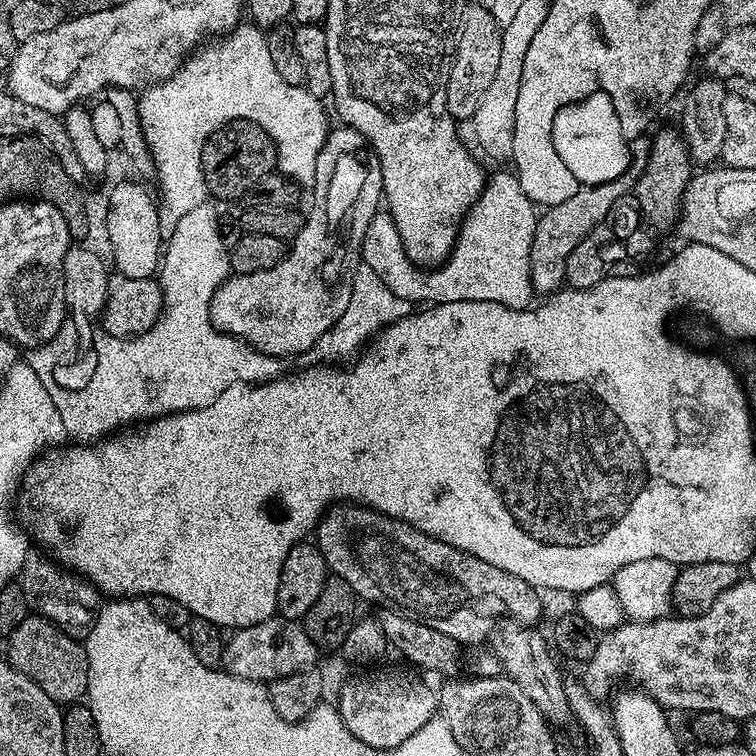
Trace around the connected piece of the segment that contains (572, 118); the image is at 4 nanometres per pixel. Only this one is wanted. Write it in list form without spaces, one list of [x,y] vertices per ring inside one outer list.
[[[604,92],[592,94],[570,110],[557,115],[551,130],[554,150],[582,186],[613,181],[625,172],[631,160],[631,149],[624,139],[614,104]]]

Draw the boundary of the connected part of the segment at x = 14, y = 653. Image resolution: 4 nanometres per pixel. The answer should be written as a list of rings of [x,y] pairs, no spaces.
[[[30,614],[6,638],[8,663],[26,674],[55,704],[71,706],[85,699],[88,690],[88,659],[83,643],[77,637],[66,634],[44,616]]]

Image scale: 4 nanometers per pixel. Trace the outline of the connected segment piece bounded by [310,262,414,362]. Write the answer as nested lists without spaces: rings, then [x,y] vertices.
[[[362,262],[354,274],[354,286],[350,286],[350,303],[347,304],[345,313],[319,338],[310,353],[311,359],[316,359],[313,360],[316,362],[336,362],[339,361],[336,360],[339,356],[355,357],[359,349],[377,332],[404,316],[411,316],[413,311],[412,302],[398,298],[382,279],[378,278],[378,274]]]

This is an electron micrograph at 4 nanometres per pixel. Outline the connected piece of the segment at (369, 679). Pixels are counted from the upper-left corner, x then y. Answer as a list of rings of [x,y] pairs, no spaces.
[[[382,672],[358,676],[344,683],[336,701],[336,709],[348,732],[358,737],[363,744],[376,749],[397,748],[435,717],[438,696],[434,688],[432,690],[416,678]]]

